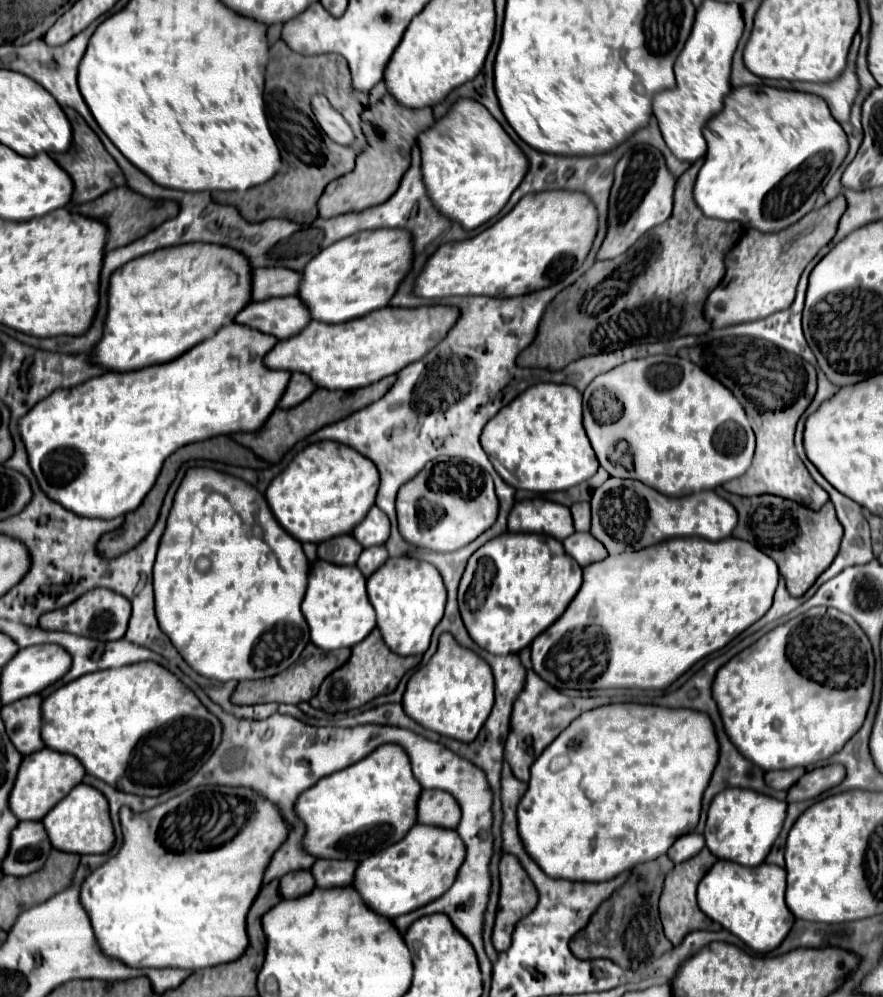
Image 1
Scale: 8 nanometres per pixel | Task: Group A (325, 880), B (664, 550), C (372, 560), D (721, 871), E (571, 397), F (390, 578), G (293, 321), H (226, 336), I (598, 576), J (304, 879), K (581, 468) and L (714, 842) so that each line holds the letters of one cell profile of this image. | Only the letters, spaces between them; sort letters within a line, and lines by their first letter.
A
B I
C
D
E K
F
G
H
J
L

